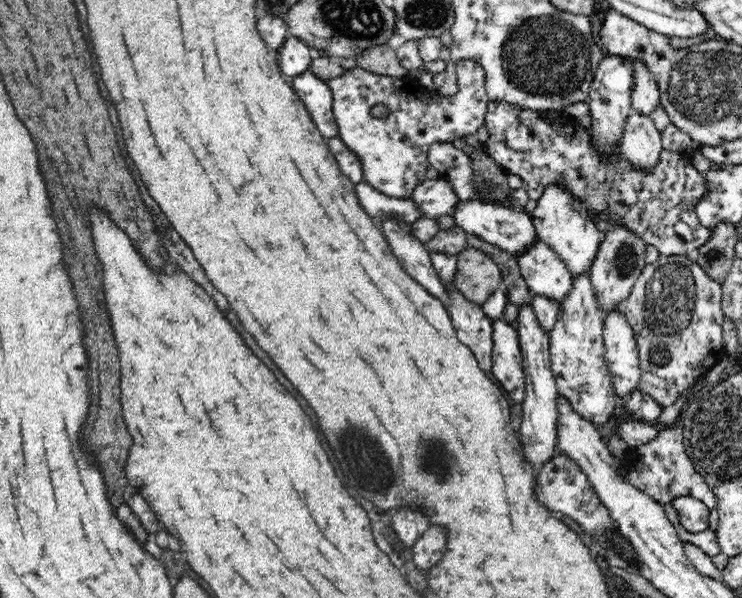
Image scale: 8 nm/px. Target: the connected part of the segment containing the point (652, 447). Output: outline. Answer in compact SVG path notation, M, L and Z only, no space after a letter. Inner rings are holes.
M674 425L669 428L660 428L660 432L650 442L628 450L621 459L621 463L626 471L624 474L626 480L664 507L666 517L676 528L683 543L691 542L694 546L701 548L708 556L716 556L721 553L716 536L719 524L716 495L712 492L711 486L704 481L704 477L696 471L692 459L688 456L684 446L682 427ZM685 496L698 499L709 508L709 528L706 531L690 533L685 530L683 520L674 507L674 500Z

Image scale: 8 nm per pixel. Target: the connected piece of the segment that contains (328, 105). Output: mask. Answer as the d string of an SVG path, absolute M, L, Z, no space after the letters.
M306 71L293 78L293 88L311 113L311 120L315 121L321 135L325 139L336 137L339 125L334 115L334 96L327 82Z

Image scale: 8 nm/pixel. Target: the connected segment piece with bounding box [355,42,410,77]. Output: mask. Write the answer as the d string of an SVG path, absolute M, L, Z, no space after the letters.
M387 42L382 47L374 47L370 51L364 51L360 56L356 55L355 60L358 67L372 74L403 77L410 72L400 64L397 51L392 50Z

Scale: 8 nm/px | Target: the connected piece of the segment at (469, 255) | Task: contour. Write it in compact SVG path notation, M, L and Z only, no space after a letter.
M469 247L457 255L455 286L468 300L482 305L502 282L502 271L481 250Z

